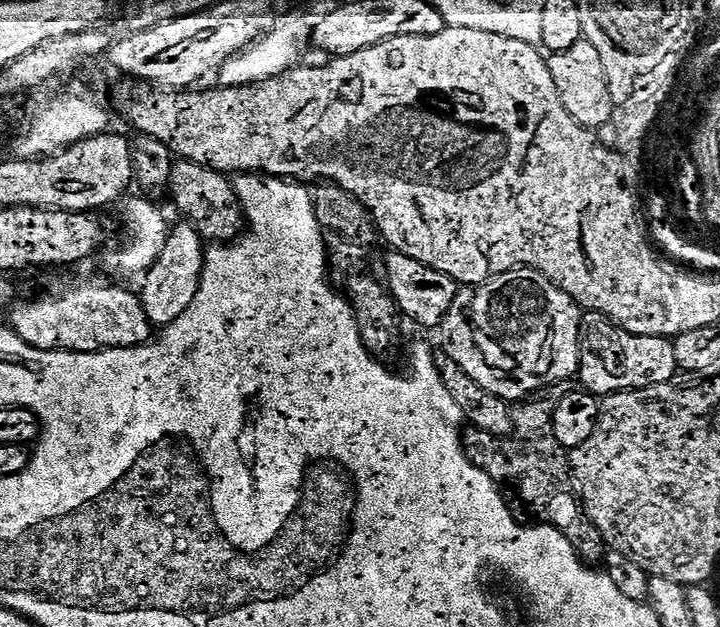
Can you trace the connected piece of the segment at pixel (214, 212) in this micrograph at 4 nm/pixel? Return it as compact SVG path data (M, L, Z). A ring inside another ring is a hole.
M177 159L172 165L167 191L183 216L210 244L233 243L243 231L243 208L237 198L235 185L225 173L205 168L203 164Z

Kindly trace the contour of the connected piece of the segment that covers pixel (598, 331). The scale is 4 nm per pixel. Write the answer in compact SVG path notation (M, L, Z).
M585 311L580 318L580 366L578 369L579 387L591 392L597 398L607 398L618 392L637 388L649 388L652 384L667 384L677 375L676 346L666 336L639 336L625 328L618 328L602 314Z

